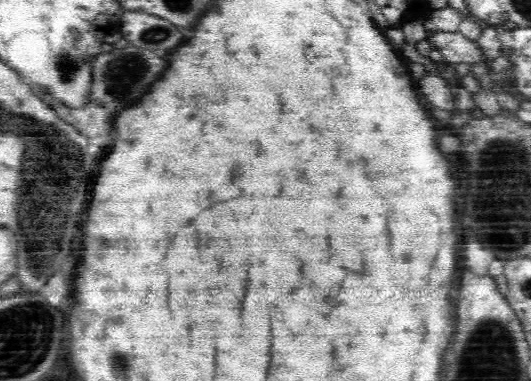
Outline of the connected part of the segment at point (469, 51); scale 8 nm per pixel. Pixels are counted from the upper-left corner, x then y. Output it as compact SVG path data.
M436 32L428 41L443 55L444 61L448 63L468 63L468 65L492 65L492 60L482 52L482 47L477 40L470 39L460 32Z

